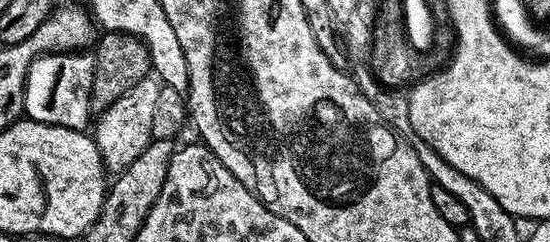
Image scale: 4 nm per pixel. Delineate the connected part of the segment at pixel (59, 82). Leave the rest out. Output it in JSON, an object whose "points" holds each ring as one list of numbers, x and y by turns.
{"points":[[90,51,44,53,30,64,26,76,24,113,29,120,85,130,91,124,90,97,94,78,94,54]]}

